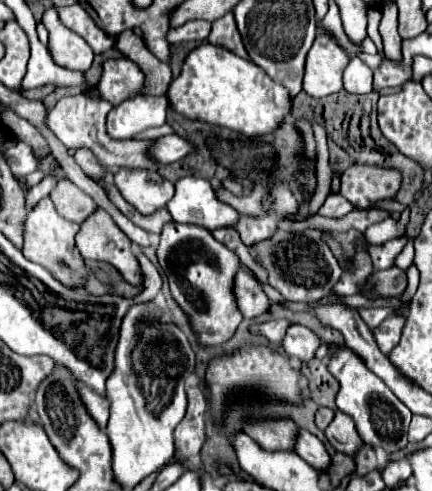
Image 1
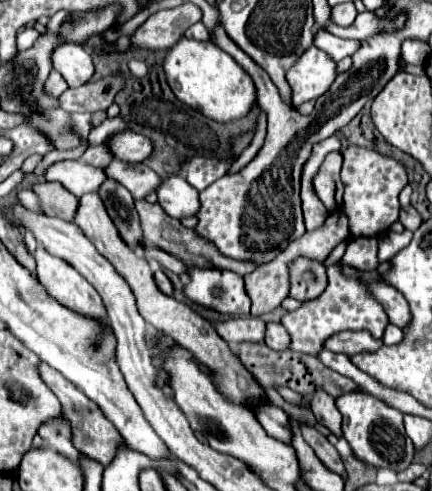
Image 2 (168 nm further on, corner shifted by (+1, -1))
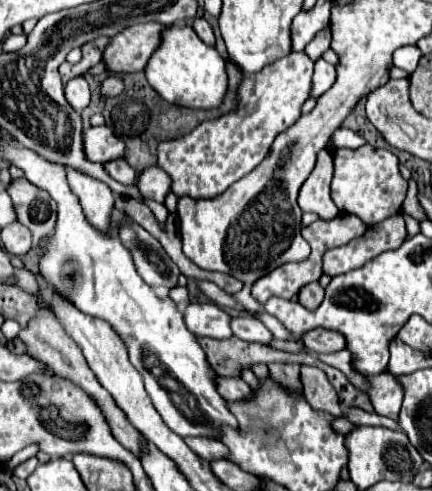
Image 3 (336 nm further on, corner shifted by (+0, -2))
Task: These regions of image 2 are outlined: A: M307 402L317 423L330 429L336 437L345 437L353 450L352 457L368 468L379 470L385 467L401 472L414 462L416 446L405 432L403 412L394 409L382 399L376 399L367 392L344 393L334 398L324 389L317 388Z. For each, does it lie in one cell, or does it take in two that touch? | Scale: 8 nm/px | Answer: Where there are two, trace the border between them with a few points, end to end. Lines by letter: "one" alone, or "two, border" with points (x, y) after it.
A: two, border (336, 398), (335, 406), (341, 415), (340, 428), (342, 436)

